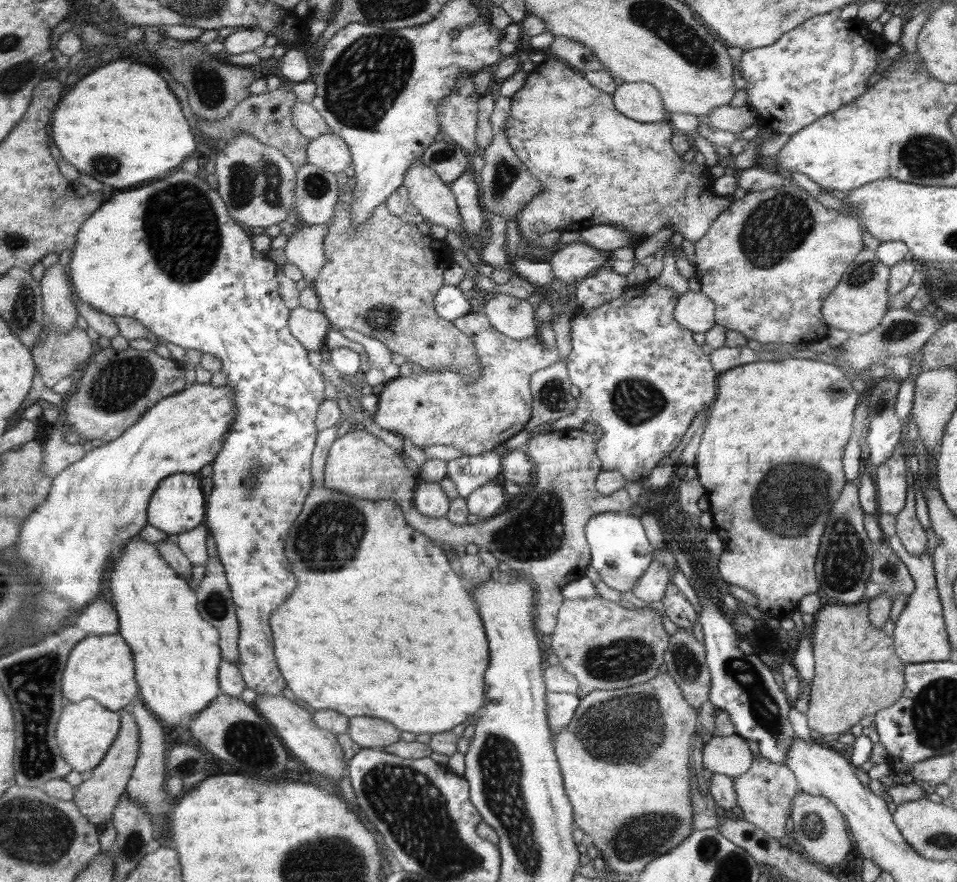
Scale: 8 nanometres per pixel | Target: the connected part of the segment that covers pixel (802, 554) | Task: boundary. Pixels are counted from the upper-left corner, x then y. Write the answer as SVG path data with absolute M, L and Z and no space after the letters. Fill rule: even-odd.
M788 356L788 360L782 362L751 362L744 366L736 366L717 378L718 396L716 402L712 404L710 410L710 420L702 432L698 454L696 454L696 472L698 480L704 486L704 498L710 506L710 514L714 522L713 533L717 537L717 542L721 545L719 572L722 578L730 584L740 586L750 590L756 600L758 600L758 610L762 612L764 618L786 618L794 610L798 609L800 600L806 594L817 594L820 590L820 583L815 573L815 562L820 547L820 542L832 510L832 504L838 500L847 480L845 472L842 472L842 456L844 456L844 446L852 434L852 422L855 409L859 406L860 395L853 388L850 378L846 376L842 368L826 362L816 362L816 360L804 360ZM776 464L814 464L814 466L776 466Z

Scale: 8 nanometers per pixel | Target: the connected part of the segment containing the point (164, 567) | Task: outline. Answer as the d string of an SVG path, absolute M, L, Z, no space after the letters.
M139 535L124 549L120 556L114 558L108 578L108 592L112 592L112 603L118 613L118 634L130 649L135 664L135 679L144 704L166 727L176 730L182 720L202 712L218 694L218 668L223 658L220 652L218 629L206 622L197 609L196 592L181 579L158 554L153 544L140 539Z

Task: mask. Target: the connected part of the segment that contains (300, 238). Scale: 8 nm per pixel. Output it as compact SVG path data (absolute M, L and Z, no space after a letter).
M305 224L288 237L284 247L286 258L288 263L298 266L305 280L316 279L326 265L324 237L324 226Z

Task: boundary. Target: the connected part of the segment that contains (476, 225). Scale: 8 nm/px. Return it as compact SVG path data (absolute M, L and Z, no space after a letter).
M467 170L449 184L449 187L456 198L458 212L466 232L470 236L476 236L484 226L486 215L478 201L478 184L472 177L472 171Z

